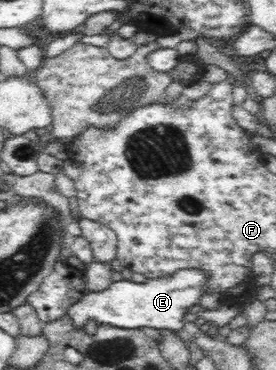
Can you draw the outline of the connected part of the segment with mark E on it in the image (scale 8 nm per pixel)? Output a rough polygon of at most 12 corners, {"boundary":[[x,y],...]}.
{"boundary":[[201,269],[112,282],[68,308],[117,328],[177,332],[211,291]]}

